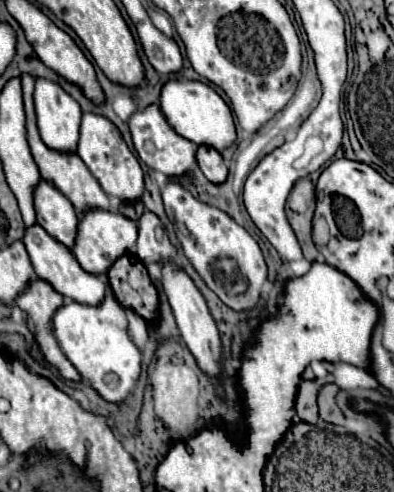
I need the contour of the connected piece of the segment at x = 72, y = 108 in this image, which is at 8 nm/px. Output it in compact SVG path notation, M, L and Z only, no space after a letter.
M47 79L35 81L35 111L37 111L37 127L41 141L59 153L75 153L79 143L79 125L81 125L81 107L79 103L69 97L57 83Z

